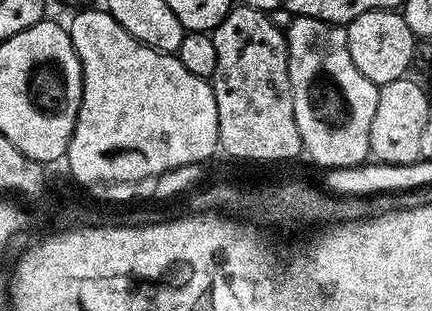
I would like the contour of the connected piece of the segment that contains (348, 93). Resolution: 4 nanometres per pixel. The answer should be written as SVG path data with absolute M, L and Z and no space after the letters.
M293 16L289 21L286 40L290 87L303 152L324 171L365 164L370 157L370 122L378 108L378 86L354 67L345 26L313 17Z

